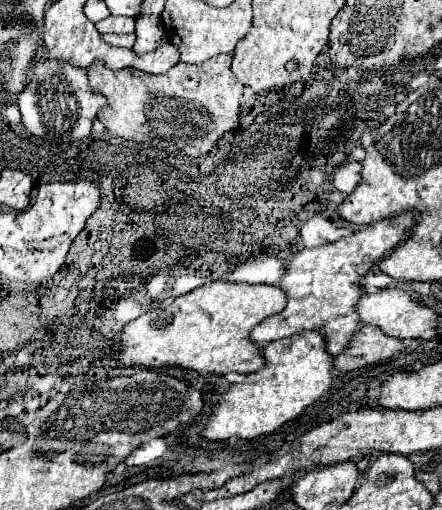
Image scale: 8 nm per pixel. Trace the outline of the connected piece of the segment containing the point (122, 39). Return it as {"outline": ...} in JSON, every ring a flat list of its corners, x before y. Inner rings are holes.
{"outline":[[106,34,106,36,102,36,102,38,106,38,108,44,132,48,132,46,134,46,134,40,136,40,136,34]]}

